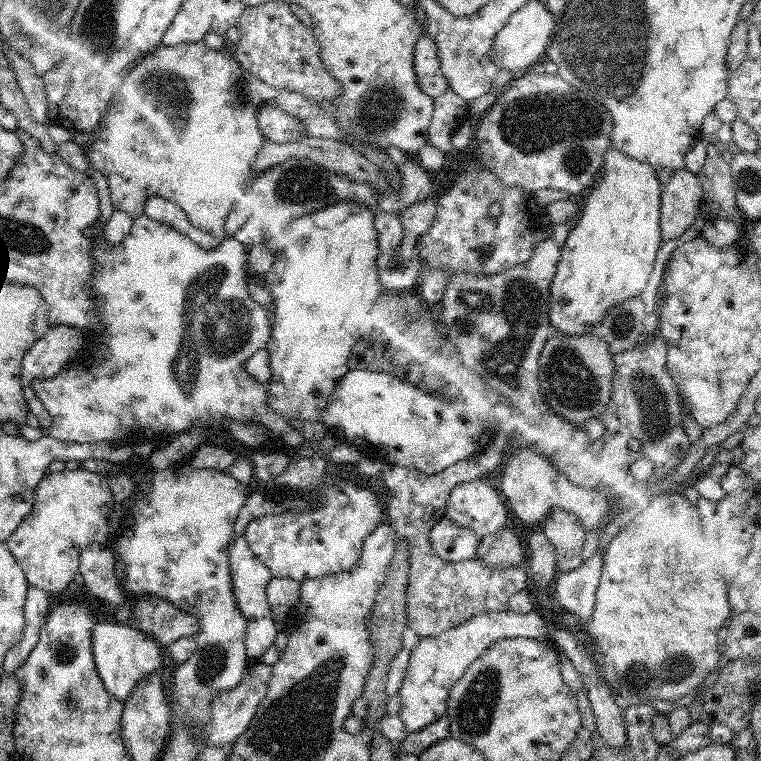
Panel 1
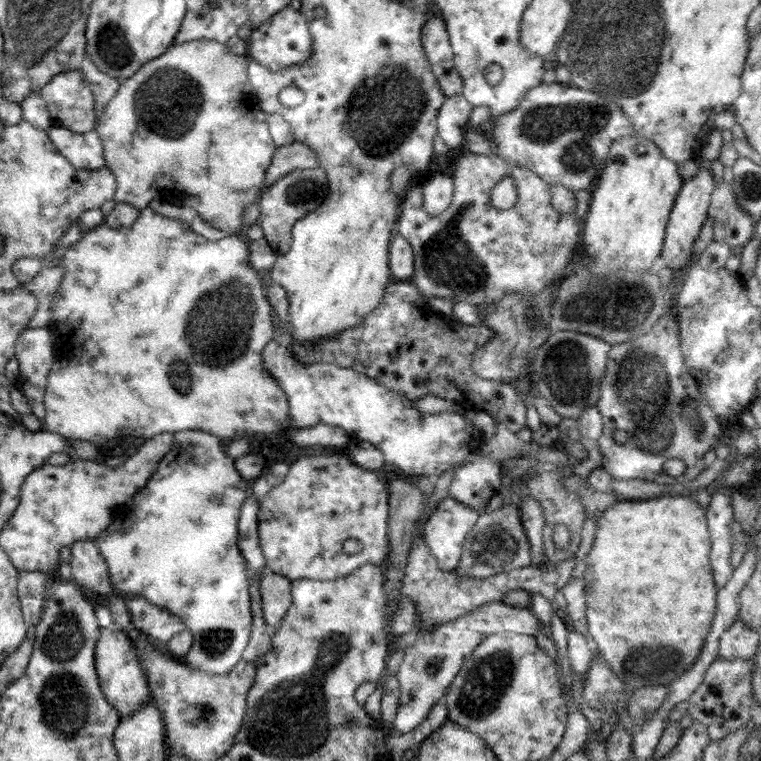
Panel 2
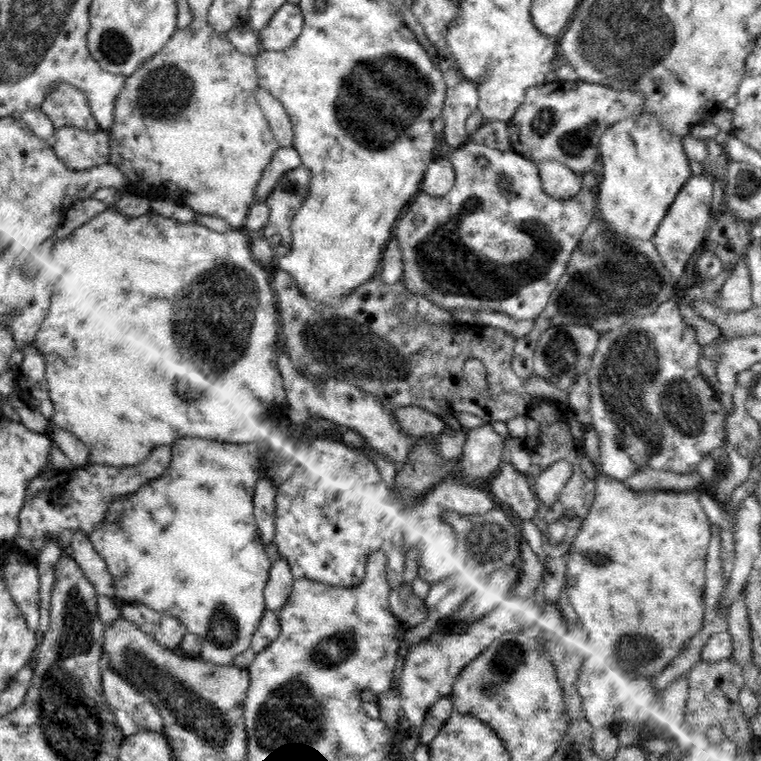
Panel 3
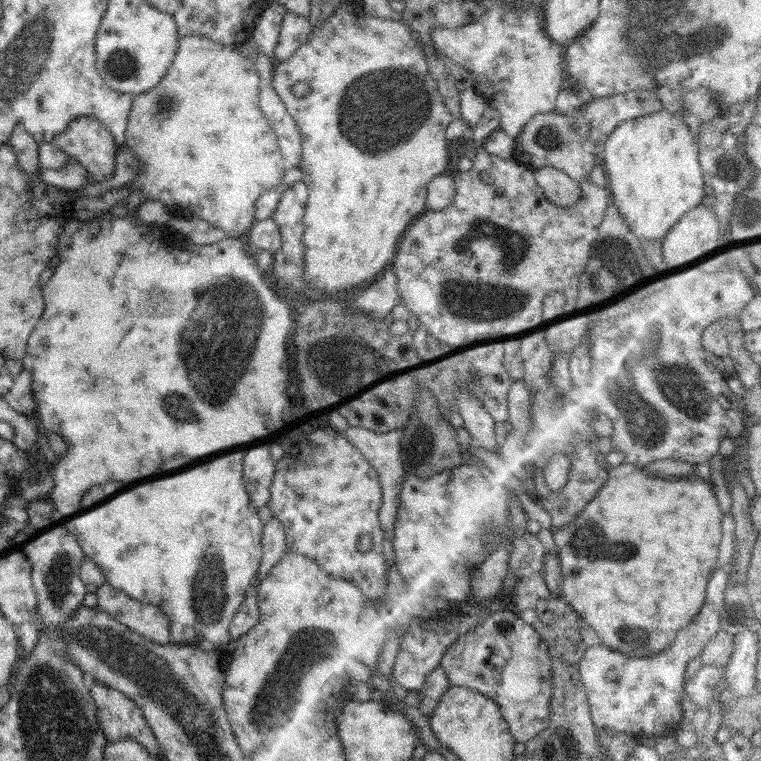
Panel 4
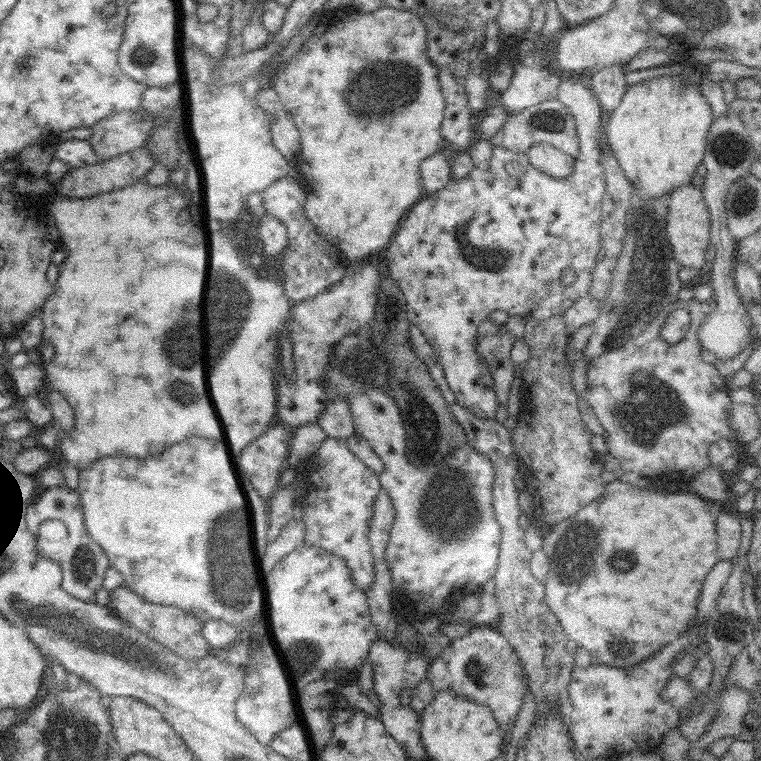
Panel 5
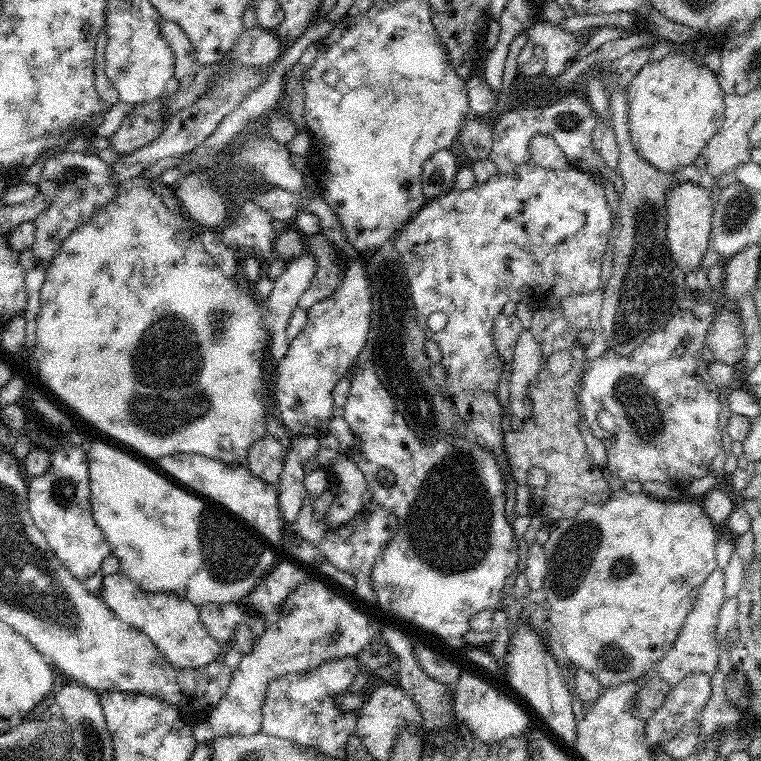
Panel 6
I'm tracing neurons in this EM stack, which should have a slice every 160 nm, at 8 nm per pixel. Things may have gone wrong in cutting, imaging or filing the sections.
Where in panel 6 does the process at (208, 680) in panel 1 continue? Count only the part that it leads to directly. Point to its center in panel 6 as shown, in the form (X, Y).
(152, 499)

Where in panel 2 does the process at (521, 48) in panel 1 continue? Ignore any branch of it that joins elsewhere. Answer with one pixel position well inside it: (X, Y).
(548, 15)

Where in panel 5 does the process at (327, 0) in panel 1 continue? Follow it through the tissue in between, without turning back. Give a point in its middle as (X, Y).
(368, 105)

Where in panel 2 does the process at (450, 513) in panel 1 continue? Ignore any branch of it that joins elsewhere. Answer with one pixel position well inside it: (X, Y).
(477, 485)

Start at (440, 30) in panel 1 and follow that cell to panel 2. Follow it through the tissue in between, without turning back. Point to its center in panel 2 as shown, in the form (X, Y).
(484, 29)

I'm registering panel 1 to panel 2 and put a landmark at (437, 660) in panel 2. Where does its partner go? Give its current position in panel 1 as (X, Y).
(442, 664)

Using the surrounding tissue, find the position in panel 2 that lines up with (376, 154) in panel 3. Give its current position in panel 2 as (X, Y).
(381, 158)

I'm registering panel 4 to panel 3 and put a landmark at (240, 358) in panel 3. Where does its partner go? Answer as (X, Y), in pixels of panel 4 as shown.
(244, 378)

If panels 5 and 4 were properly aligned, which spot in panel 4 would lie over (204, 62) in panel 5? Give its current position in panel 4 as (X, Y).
(217, 69)

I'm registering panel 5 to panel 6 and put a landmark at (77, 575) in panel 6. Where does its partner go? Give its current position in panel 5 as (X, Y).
(78, 584)

